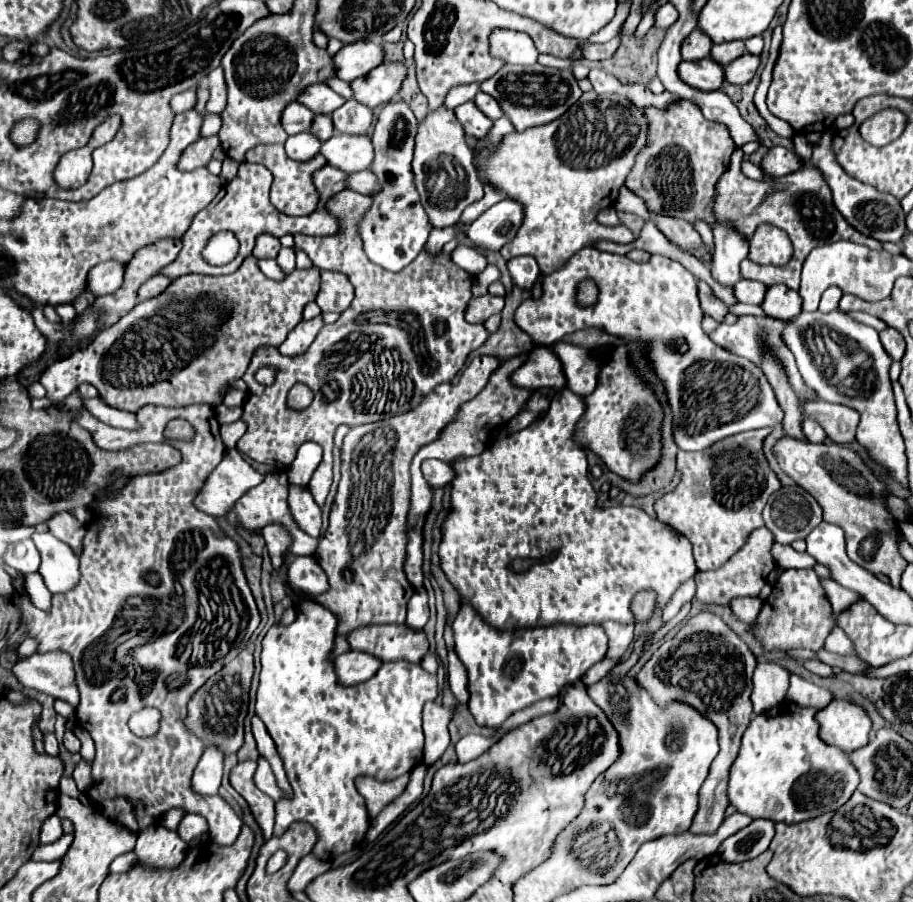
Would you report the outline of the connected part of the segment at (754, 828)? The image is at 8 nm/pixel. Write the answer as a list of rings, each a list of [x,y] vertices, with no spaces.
[[[754,819],[752,825],[744,827],[740,833],[736,833],[736,835],[728,837],[728,841],[724,841],[724,845],[720,847],[720,855],[730,863],[754,859],[768,849],[774,833],[776,831],[774,831],[772,821]]]

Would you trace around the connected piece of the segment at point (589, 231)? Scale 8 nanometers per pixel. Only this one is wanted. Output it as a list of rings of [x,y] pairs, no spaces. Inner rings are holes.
[[[584,93],[560,119],[512,133],[496,147],[496,151],[480,153],[478,171],[508,197],[524,205],[524,221],[514,241],[500,249],[504,259],[516,255],[532,255],[544,275],[560,269],[572,253],[598,239],[614,243],[636,241],[628,227],[604,227],[596,221],[596,213],[610,207],[628,173],[636,163],[636,153],[646,145],[648,119],[644,111],[620,93],[598,95]],[[566,125],[566,129],[564,129]],[[608,147],[608,155],[606,155]]]

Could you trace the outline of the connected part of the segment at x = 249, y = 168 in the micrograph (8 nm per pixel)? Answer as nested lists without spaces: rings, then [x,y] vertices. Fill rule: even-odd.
[[[244,162],[239,165],[238,175],[236,179],[232,179],[232,183],[224,185],[220,189],[220,193],[216,195],[216,199],[198,213],[187,232],[183,236],[183,247],[180,251],[180,257],[168,265],[168,269],[162,269],[160,273],[168,273],[172,279],[180,277],[180,275],[188,275],[188,273],[204,273],[204,275],[228,275],[234,273],[242,261],[252,253],[256,237],[262,233],[274,235],[274,237],[282,237],[282,235],[294,235],[294,233],[304,233],[304,235],[336,235],[340,231],[340,221],[338,217],[334,217],[328,209],[326,203],[340,191],[348,189],[346,187],[348,181],[348,173],[334,169],[330,165],[326,165],[324,169],[314,173],[314,185],[316,189],[320,189],[320,209],[316,209],[316,213],[308,215],[308,217],[288,217],[284,213],[280,213],[268,197],[270,191],[270,183],[272,183],[272,173],[268,173],[268,169],[264,169],[262,164],[254,164]],[[218,231],[232,231],[236,235],[236,239],[240,241],[240,251],[236,255],[234,261],[230,261],[228,265],[222,267],[212,267],[204,261],[202,257],[202,249],[206,247],[208,239],[218,233]]]

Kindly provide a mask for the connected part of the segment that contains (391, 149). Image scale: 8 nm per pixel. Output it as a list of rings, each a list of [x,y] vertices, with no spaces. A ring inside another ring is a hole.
[[[390,101],[382,109],[372,135],[376,151],[376,163],[372,163],[372,173],[376,173],[380,181],[384,181],[384,189],[376,193],[376,197],[372,197],[372,209],[364,215],[364,221],[360,223],[360,237],[364,241],[364,251],[368,259],[388,271],[400,271],[408,263],[412,263],[424,247],[432,229],[412,181],[410,163],[414,153],[416,129],[418,121],[412,109],[404,101]]]

